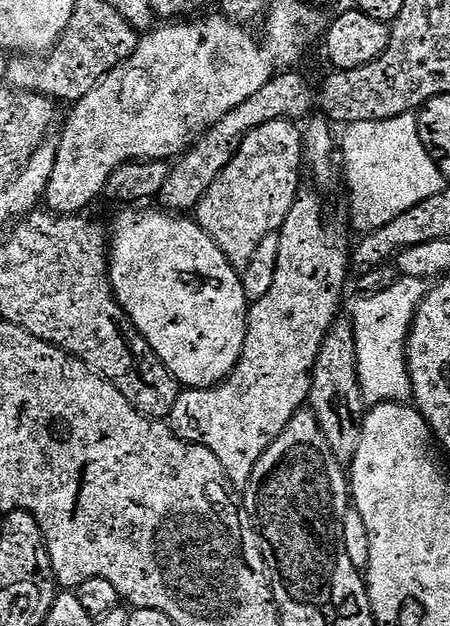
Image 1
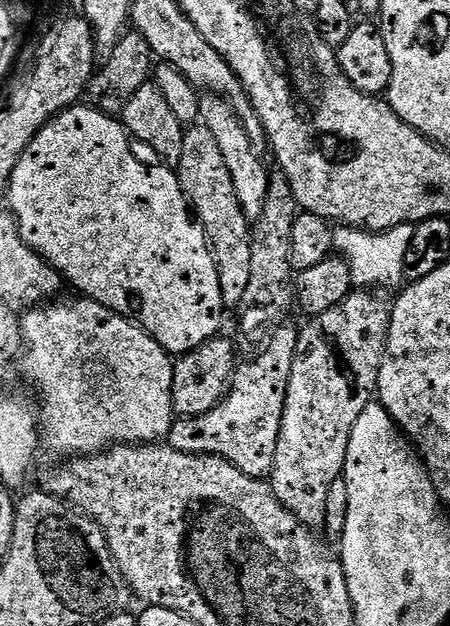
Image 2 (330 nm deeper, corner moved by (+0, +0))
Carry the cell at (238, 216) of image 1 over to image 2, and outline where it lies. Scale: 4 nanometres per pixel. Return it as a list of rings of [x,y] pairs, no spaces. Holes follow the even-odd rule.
[[[192,126],[185,131],[178,175],[188,203],[194,209],[195,219],[204,227],[204,233],[212,245],[212,257],[218,266],[225,305],[239,306],[246,294],[246,286],[250,286],[253,225],[238,202],[238,194],[234,194],[230,170],[226,170],[222,150],[218,150],[218,142],[214,142],[214,134],[210,134],[208,128]]]

